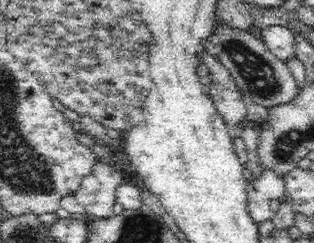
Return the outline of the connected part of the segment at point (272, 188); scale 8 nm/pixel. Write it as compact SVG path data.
M262 166L262 175L260 179L254 179L249 182L247 188L247 207L250 211L251 219L254 222L271 220L273 211L268 202L270 200L284 200L286 187L284 187L284 174L276 174L273 170L268 170Z

